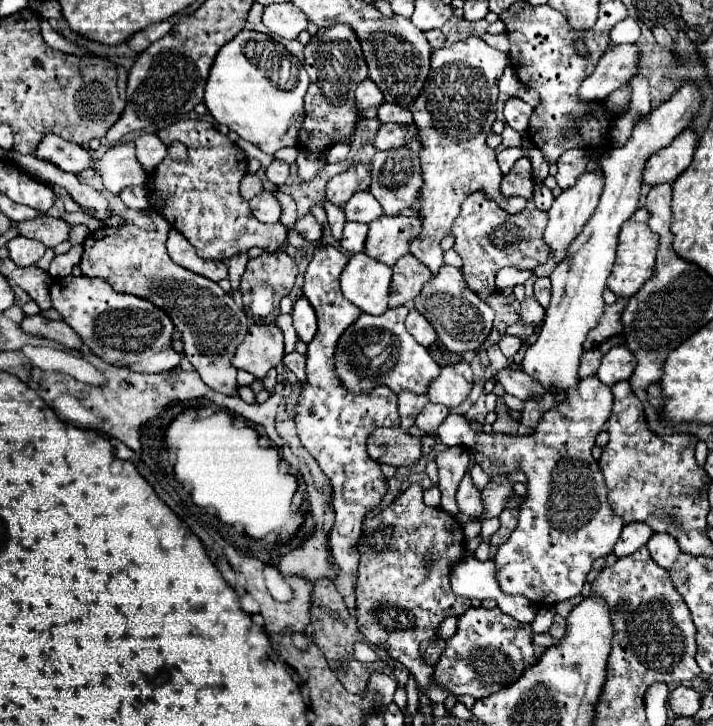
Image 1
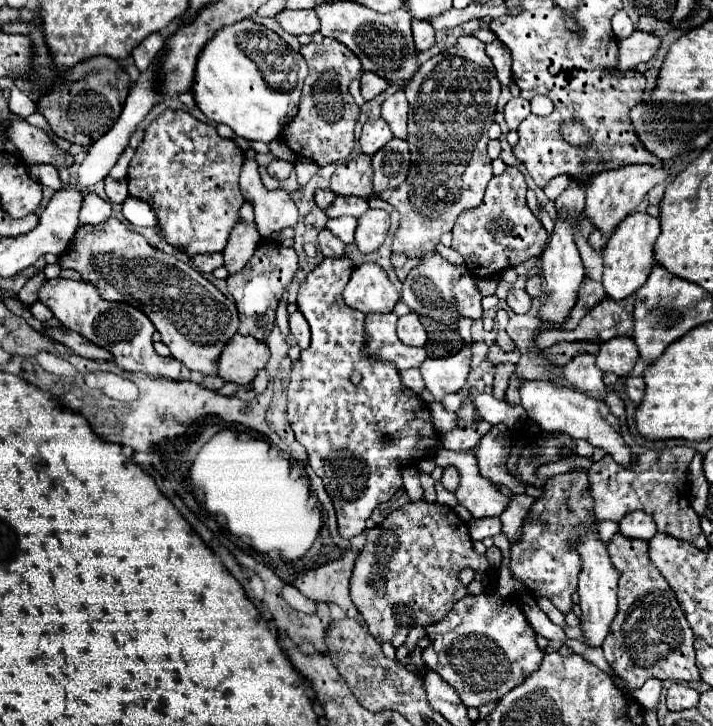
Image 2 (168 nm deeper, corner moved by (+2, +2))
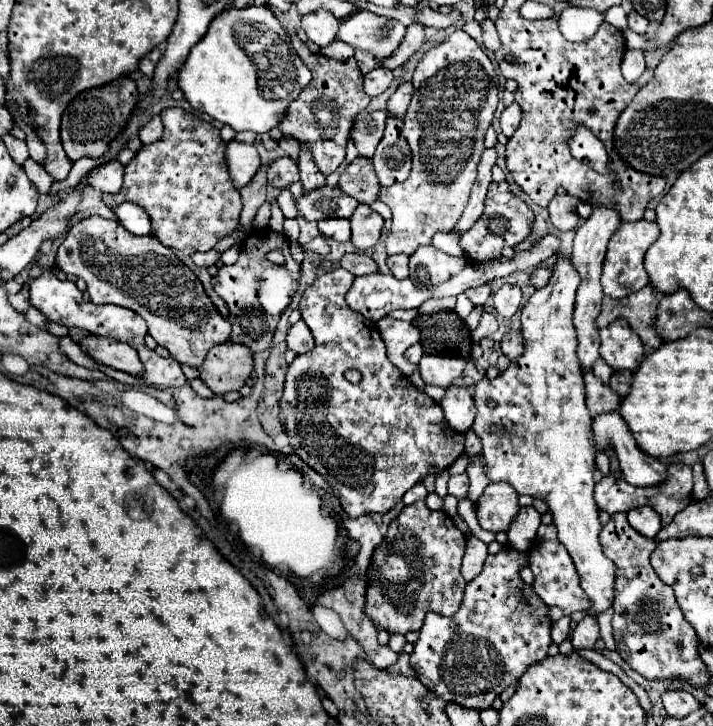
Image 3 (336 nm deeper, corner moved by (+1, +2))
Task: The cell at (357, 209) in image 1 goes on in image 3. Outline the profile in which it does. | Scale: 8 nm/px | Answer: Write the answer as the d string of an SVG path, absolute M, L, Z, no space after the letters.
M325 185L303 193L299 199L295 199L295 207L299 215L307 221L321 221L333 217L347 219L349 213L353 213L353 209L357 207L357 201L343 193L339 187L333 189Z

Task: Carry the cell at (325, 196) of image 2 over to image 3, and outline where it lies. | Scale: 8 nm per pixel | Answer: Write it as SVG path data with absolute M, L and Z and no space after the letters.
M307 147L299 149L299 159L297 159L297 167L301 173L301 183L305 187L305 191L317 189L321 185L325 185L325 175L317 169L317 165L313 163L311 151Z

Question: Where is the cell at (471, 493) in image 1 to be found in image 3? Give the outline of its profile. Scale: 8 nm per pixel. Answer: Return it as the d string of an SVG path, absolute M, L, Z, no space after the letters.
M505 481L489 483L477 501L479 525L487 531L509 531L511 521L519 513L519 493Z

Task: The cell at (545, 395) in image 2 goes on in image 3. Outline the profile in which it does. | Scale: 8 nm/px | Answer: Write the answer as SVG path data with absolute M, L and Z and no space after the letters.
M605 413L605 415L597 415L597 419L593 419L593 439L595 439L595 447L597 451L603 451L609 443L619 459L621 465L621 473L625 475L623 479L635 487L655 487L665 483L667 477L667 465L661 463L659 459L645 455L643 451L639 451L639 447L635 445L635 439L631 435L631 431L627 429L625 421L621 419L619 413Z

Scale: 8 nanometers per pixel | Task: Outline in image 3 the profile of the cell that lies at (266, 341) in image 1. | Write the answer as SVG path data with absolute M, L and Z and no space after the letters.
M223 343L213 347L201 369L199 379L217 395L239 391L253 371L253 355L239 343Z

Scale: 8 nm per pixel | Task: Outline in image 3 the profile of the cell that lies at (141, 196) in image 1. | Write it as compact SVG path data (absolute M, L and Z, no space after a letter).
M113 159L113 161L105 163L103 167L91 169L79 181L81 183L87 181L89 187L103 191L103 193L117 193L121 189L121 183L123 183L123 165L117 159Z

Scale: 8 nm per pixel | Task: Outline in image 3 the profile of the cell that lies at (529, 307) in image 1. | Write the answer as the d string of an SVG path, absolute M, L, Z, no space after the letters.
M503 285L493 295L493 307L501 317L513 317L521 305L521 289L517 285Z

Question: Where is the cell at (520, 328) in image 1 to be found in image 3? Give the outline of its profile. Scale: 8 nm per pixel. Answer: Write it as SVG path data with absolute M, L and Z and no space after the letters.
M651 285L643 287L641 291L627 295L625 299L609 299L603 297L603 309L601 315L597 319L597 327L607 327L611 321L625 317L631 325L633 331L637 331L637 335L641 337L641 341L651 347L657 349L661 345L661 337L657 333L655 325L655 315L657 315L657 293Z

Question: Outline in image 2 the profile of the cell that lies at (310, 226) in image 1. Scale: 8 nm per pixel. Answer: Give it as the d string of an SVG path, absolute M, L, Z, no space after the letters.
M322 229L318 233L318 245L320 245L322 255L326 255L326 257L342 257L344 255L344 247L346 247L328 229Z

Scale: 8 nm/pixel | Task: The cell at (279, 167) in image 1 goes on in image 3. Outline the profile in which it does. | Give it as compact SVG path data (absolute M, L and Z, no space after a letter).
M291 157L275 159L275 161L269 165L267 177L269 177L269 183L271 183L273 187L285 189L285 187L289 187L291 183L299 181L299 169L297 169L297 163L295 163Z

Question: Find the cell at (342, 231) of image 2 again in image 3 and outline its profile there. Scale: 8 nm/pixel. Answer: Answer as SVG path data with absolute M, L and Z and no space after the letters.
M325 219L325 221L319 221L317 227L319 227L319 231L321 231L323 237L335 239L339 243L349 241L349 237L351 237L349 219Z

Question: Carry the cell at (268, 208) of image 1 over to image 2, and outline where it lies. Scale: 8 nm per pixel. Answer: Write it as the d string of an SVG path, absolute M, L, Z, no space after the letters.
M254 159L244 161L240 189L244 199L254 205L255 224L262 237L268 237L282 227L294 227L298 221L298 209L290 195L282 189L268 191L262 185Z

